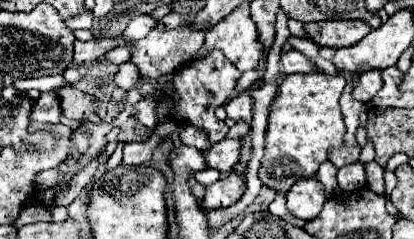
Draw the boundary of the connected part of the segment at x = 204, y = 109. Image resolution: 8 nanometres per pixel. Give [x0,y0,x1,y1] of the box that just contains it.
[157,51,241,143]

